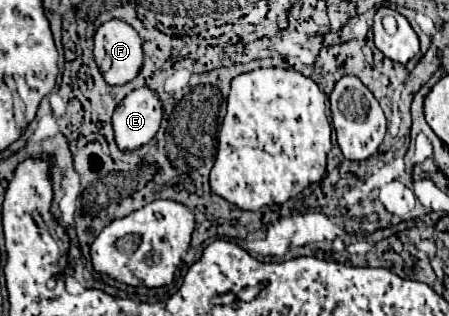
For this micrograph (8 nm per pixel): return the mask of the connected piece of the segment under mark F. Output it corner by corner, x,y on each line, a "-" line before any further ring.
111,19
97,29
93,55
107,85
125,85
141,71
141,37
125,21

